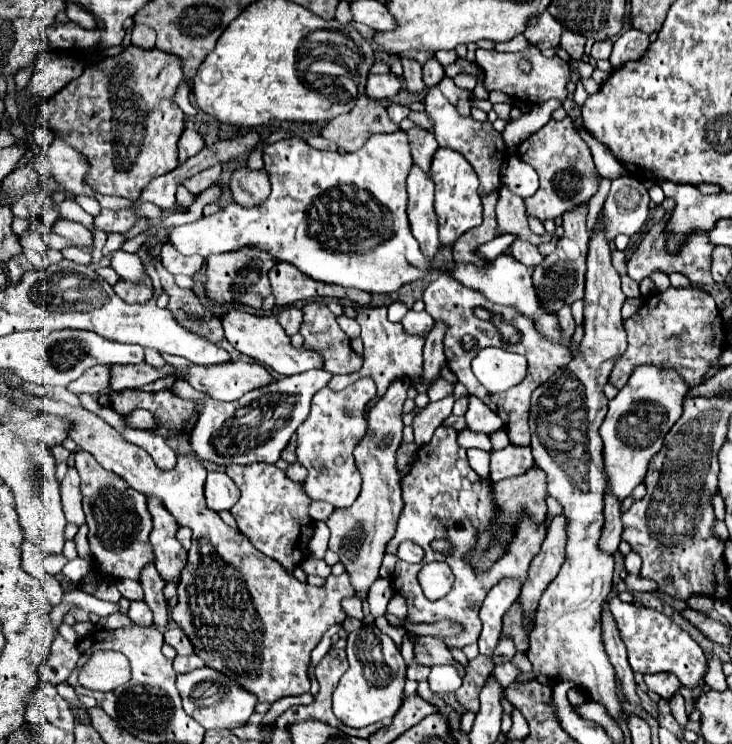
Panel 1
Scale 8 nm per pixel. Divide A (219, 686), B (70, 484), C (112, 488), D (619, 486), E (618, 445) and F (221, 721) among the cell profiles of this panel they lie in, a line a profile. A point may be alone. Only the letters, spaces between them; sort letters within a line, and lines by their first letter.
A F
B
C
D E

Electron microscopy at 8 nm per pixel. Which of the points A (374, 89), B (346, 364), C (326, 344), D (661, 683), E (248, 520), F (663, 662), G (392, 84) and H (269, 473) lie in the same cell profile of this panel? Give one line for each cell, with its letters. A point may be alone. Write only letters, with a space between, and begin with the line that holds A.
A G
B C
D
E H
F

